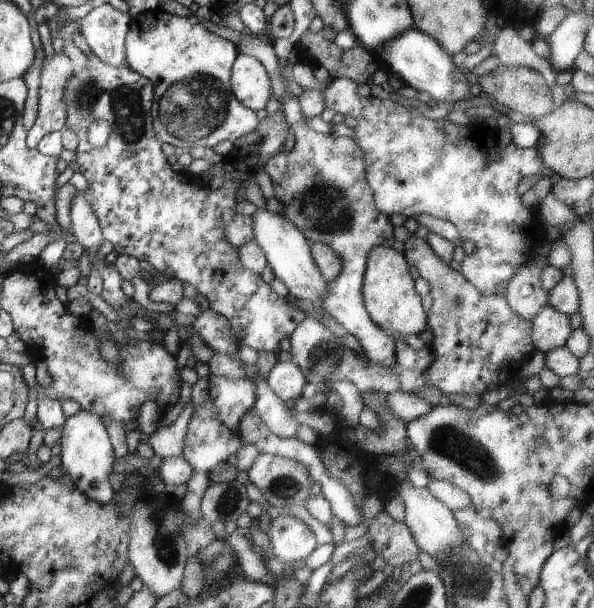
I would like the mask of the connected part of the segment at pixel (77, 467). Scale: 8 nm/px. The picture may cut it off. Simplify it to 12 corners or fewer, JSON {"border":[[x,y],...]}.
{"border":[[82,409],[63,424],[61,466],[102,504],[114,456],[98,415]]}

